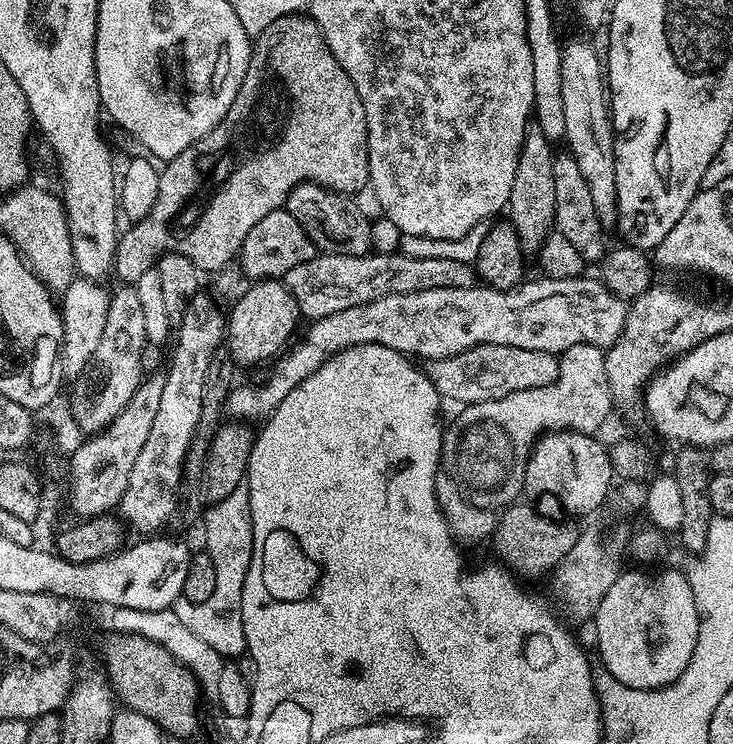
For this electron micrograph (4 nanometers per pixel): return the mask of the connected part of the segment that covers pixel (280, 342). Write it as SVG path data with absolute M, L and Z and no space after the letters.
M276 278L249 283L248 289L231 301L230 308L232 313L229 311L226 316L226 345L235 363L240 366L264 364L271 356L279 357L293 339L291 336L296 323L302 320L294 294L290 294L287 286Z

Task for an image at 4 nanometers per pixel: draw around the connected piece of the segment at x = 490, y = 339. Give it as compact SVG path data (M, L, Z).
M588 274L567 276L566 278L558 278L557 280L551 278L539 279L540 280L532 281L529 279L527 282L521 282L517 284L515 288L508 288L504 292L497 288L477 286L475 288L435 288L434 290L422 290L421 292L415 292L414 294L390 294L386 298L371 300L362 306L350 306L350 310L338 310L338 314L326 314L321 320L311 321L310 327L312 327L312 329L305 334L304 341L302 341L301 344L293 343L291 347L279 357L278 363L280 363L280 369L278 369L269 380L264 380L261 384L244 384L241 388L240 385L233 387L227 399L227 415L232 415L229 417L236 422L253 422L252 420L257 420L257 422L263 421L265 418L272 415L272 411L279 406L282 402L282 398L286 398L286 394L290 394L290 390L294 390L300 383L308 378L310 374L317 372L319 368L330 359L330 357L336 356L342 350L353 348L359 344L377 344L378 346L386 346L390 350L403 352L412 358L420 358L416 356L426 356L426 360L431 362L433 360L441 360L447 356L453 356L454 354L462 354L466 350L470 350L479 344L518 346L522 350L542 350L543 352L554 352L557 354L565 352L570 346L578 346L579 344L593 344L594 346L607 350L611 348L613 342L619 340L620 337L623 336L624 323L628 317L628 304L623 296L614 295L613 292L605 286L603 280L599 278L593 278L593 280L591 280L591 278L588 277Z

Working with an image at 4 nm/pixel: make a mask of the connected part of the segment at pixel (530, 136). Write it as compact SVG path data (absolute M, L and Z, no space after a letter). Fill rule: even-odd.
M529 123L522 150L518 154L518 170L514 170L514 186L510 186L510 198L506 209L526 254L539 253L542 242L553 231L554 218L554 148L539 126Z

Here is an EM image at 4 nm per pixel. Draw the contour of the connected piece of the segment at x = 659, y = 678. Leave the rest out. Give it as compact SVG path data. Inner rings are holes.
M676 568L665 572L628 572L621 571L619 578L606 590L606 598L598 606L594 617L596 624L596 648L600 651L603 671L608 672L618 682L638 690L664 688L673 684L686 670L690 654L698 642L698 606L694 602L694 590L687 575Z

